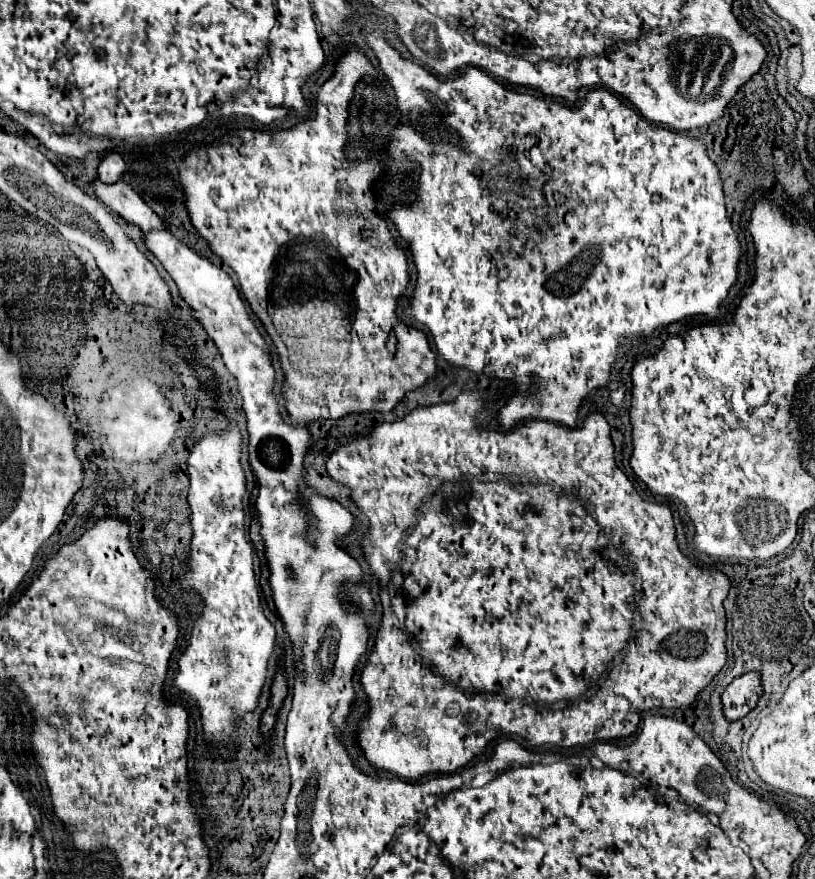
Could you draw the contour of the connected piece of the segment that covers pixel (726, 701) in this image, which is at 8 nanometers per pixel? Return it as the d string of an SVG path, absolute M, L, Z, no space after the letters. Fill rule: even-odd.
M749 672L735 678L721 694L725 718L739 720L747 716L757 706L761 694L763 694L763 686L761 686L759 672Z

